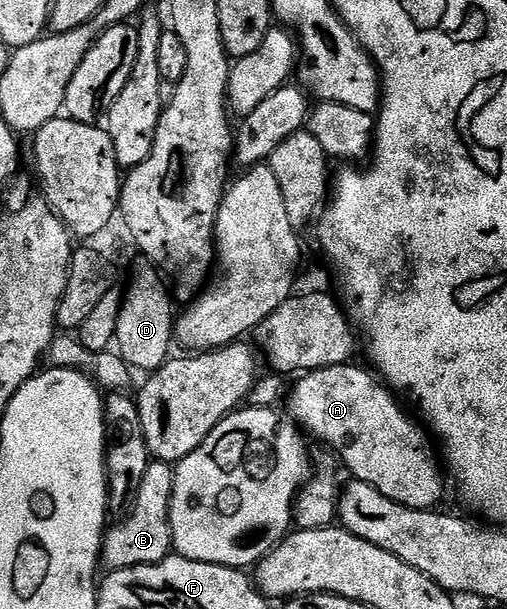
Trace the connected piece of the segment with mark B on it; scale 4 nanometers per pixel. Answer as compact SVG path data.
M150 460L147 475L143 475L143 487L139 487L139 495L133 504L133 511L128 517L118 520L117 526L110 528L101 542L100 560L106 570L130 569L136 565L154 565L170 556L173 549L173 536L171 535L171 519L169 518L169 504L173 494L174 466L167 461Z

